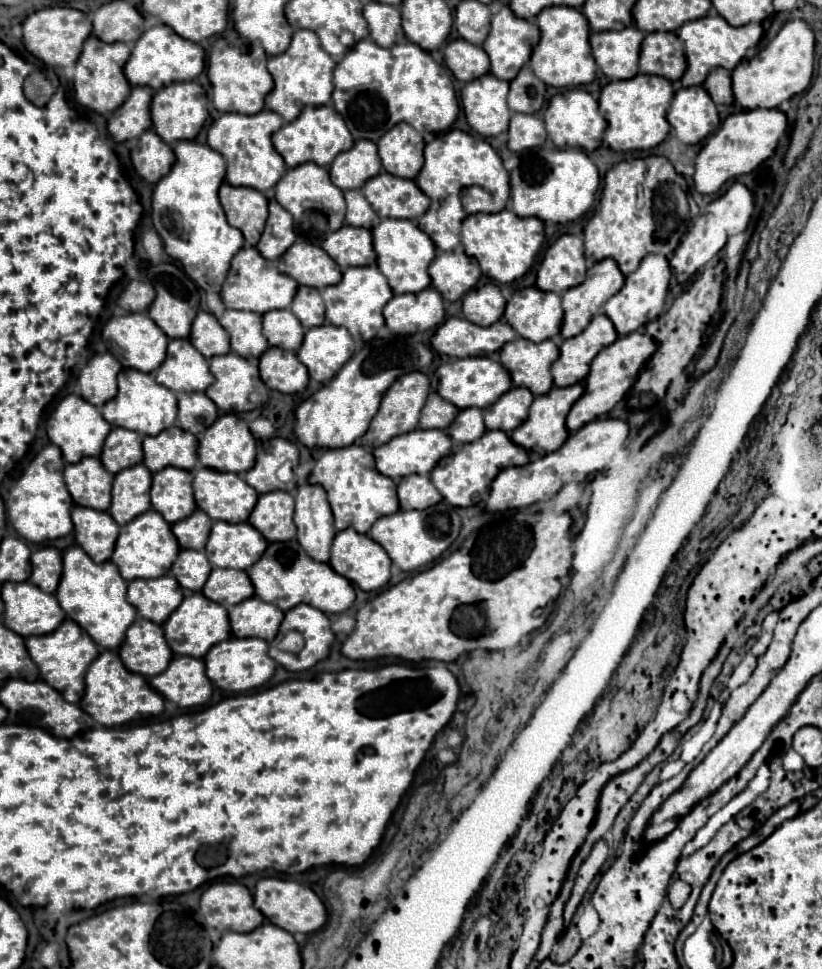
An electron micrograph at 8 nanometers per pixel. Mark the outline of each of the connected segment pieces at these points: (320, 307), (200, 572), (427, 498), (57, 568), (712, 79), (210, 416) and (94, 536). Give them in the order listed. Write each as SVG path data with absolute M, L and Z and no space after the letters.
M300 286L298 294L290 306L290 310L294 312L294 316L302 322L302 326L314 328L314 326L322 326L324 324L324 302L322 302L322 294L316 288L308 288L308 286Z
M182 550L172 564L172 576L180 582L182 588L200 592L212 572L210 560L200 550Z
M410 474L398 482L398 500L402 510L426 510L442 502L442 494L428 476Z
M54 546L38 549L30 556L32 576L30 580L48 594L54 594L62 576L62 554Z
M716 68L708 74L704 88L712 96L716 104L732 104L734 94L732 94L732 72L726 68Z
M204 392L182 394L178 402L178 424L196 436L210 428L218 418L218 406L206 398Z
M76 506L72 510L72 522L76 542L94 562L100 564L112 558L120 526L114 522L114 518L110 518L108 512Z

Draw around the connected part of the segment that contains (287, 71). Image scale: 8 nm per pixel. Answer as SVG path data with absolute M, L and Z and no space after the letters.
M296 30L292 36L292 42L284 54L270 56L268 58L268 72L274 78L274 90L266 96L266 106L282 116L284 122L292 122L298 118L304 106L324 106L328 104L334 82L334 58L322 48L318 34L312 30Z

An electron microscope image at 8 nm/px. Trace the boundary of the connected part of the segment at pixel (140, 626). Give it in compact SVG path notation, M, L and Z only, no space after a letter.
M138 618L126 632L126 640L124 644L120 646L120 658L124 662L124 666L130 670L130 672L136 672L136 674L142 674L142 676L148 676L152 678L154 674L160 674L162 670L166 670L166 666L170 664L170 658L174 656L170 646L166 644L166 638L164 638L164 628L158 626L156 622L150 622L146 618Z

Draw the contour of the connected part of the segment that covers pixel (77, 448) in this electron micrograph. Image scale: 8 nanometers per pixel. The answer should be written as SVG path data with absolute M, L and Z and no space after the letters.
M70 394L66 396L58 406L56 410L52 412L52 416L48 418L46 422L46 432L48 432L48 438L60 446L62 450L62 456L68 464L74 464L74 462L80 462L82 458L86 456L100 456L102 452L102 442L106 440L106 434L110 434L112 426L102 418L100 410L96 406L90 406L90 402L86 402L84 398L76 396L76 394Z

